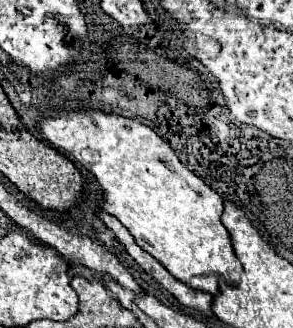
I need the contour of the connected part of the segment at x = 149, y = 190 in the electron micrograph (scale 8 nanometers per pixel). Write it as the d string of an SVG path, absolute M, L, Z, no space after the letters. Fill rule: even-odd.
M81 111L81 113L61 113L57 117L41 119L41 133L43 137L55 145L71 153L83 167L87 167L103 189L101 207L117 217L135 237L139 247L143 247L149 255L153 255L159 263L163 263L175 279L181 283L207 291L211 295L219 295L219 281L241 281L243 267L233 253L231 237L221 223L223 215L223 199L215 193L203 179L191 173L169 147L151 127L139 123L137 119L127 119L121 115L107 115L99 111Z

